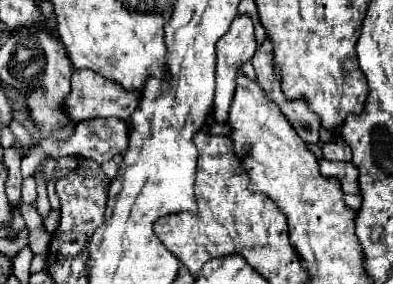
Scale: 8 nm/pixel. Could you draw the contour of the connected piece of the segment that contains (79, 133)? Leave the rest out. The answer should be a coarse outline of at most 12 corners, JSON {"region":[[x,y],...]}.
{"region":[[117,117],[79,121],[67,141],[39,139],[23,155],[31,177],[43,155],[81,155],[99,165],[125,153],[129,127]]}

